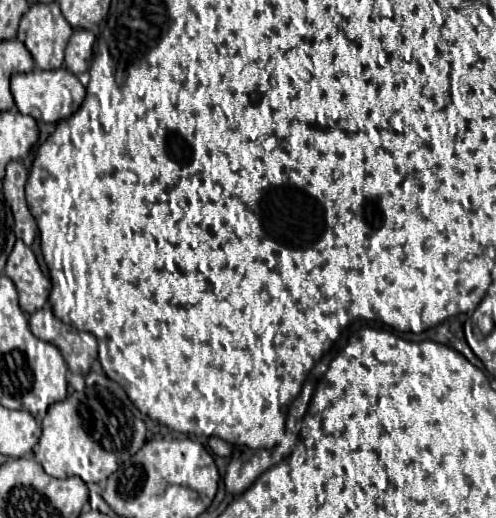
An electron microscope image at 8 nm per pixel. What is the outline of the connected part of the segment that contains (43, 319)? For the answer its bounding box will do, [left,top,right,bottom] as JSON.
[29,303,98,375]

